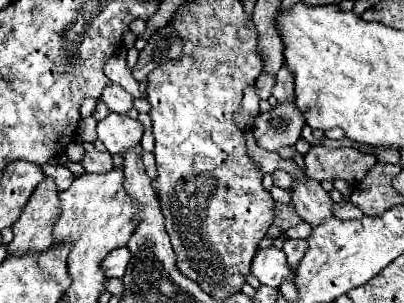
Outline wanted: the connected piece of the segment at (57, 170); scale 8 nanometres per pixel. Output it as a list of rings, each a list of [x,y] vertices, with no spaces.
[[[45,163],[41,166],[41,170],[45,172],[45,176],[51,176],[51,178],[55,180],[55,184],[57,184],[57,188],[59,188],[61,192],[67,190],[67,188],[71,186],[73,178],[75,178],[65,166],[59,166],[59,164]]]

